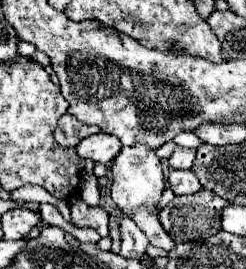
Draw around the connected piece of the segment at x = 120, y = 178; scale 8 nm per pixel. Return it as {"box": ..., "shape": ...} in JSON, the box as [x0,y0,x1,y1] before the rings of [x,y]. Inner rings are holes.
{"box":[110,144,174,252],"shape":[[[142,144],[122,148],[112,166],[112,194],[110,196],[114,204],[136,222],[136,226],[146,234],[150,244],[160,246],[166,252],[170,252],[174,246],[174,240],[162,228],[160,218],[158,218],[160,214],[158,202],[162,198],[162,192],[164,192],[164,176],[162,176],[162,166],[160,166],[160,160],[156,158],[156,152],[148,150]]]}

